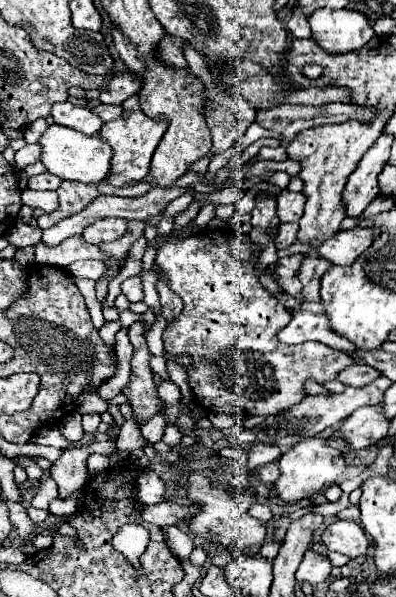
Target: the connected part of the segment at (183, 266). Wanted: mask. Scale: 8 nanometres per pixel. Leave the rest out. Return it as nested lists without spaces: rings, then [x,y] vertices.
[[[202,231],[202,233],[198,233],[198,235],[188,235],[188,237],[170,237],[170,239],[166,239],[166,241],[158,247],[154,265],[160,269],[162,279],[168,281],[168,287],[170,287],[170,289],[182,299],[182,303],[184,303],[182,313],[180,313],[180,315],[172,321],[172,325],[168,325],[166,331],[164,331],[164,345],[166,345],[166,351],[172,353],[172,355],[182,355],[182,353],[184,353],[184,355],[190,355],[190,357],[194,359],[194,367],[188,369],[188,381],[190,381],[192,393],[196,395],[198,403],[200,403],[204,409],[208,409],[208,411],[212,411],[212,413],[262,415],[262,417],[268,417],[268,415],[276,415],[278,411],[286,411],[288,407],[300,403],[300,401],[306,397],[306,393],[304,393],[304,383],[306,383],[308,379],[314,379],[314,381],[320,383],[320,385],[326,383],[326,381],[338,379],[338,373],[340,373],[342,369],[350,367],[350,365],[354,363],[354,357],[352,357],[352,355],[346,355],[346,353],[340,353],[340,351],[334,351],[334,349],[330,349],[330,347],[326,347],[326,345],[322,347],[322,343],[316,343],[316,341],[308,341],[308,343],[300,343],[300,345],[280,345],[280,343],[274,339],[274,335],[276,335],[276,331],[280,331],[282,327],[286,327],[286,323],[290,321],[290,315],[288,315],[286,307],[284,307],[282,303],[278,303],[278,301],[258,283],[256,271],[254,271],[256,259],[254,259],[252,263],[242,263],[242,261],[238,261],[238,259],[230,253],[230,249],[228,249],[228,239],[230,239],[230,233],[226,233],[226,231]]]

